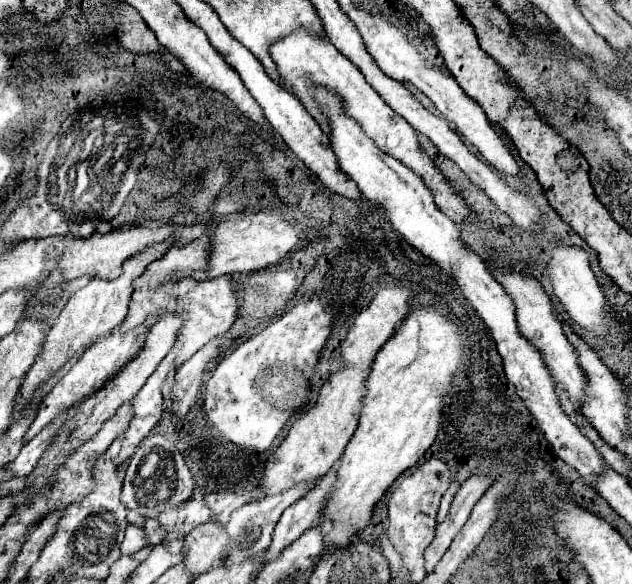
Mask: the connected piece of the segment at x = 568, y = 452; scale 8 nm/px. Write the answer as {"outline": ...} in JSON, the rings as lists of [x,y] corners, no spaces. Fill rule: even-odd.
{"outline":[[[318,88],[316,90],[316,102],[324,108],[324,112],[330,118],[332,132],[328,134],[328,138],[330,138],[330,144],[332,144],[336,156],[338,156],[340,170],[344,174],[348,174],[358,184],[360,192],[368,200],[374,200],[384,210],[384,214],[388,216],[392,226],[402,234],[402,238],[410,246],[414,246],[418,252],[428,256],[446,276],[454,278],[454,282],[460,286],[464,298],[470,300],[470,304],[476,308],[480,318],[490,328],[490,332],[496,340],[496,346],[498,346],[498,354],[504,360],[506,378],[514,384],[516,394],[524,400],[526,408],[536,418],[536,422],[538,422],[540,430],[544,432],[546,440],[550,442],[554,454],[560,456],[572,468],[576,468],[580,472],[580,476],[586,480],[586,484],[592,486],[594,478],[598,474],[602,474],[604,458],[596,452],[592,442],[588,442],[588,438],[562,412],[558,398],[556,398],[556,392],[554,392],[554,380],[546,370],[542,354],[518,332],[512,298],[490,276],[486,262],[462,242],[460,228],[446,214],[442,214],[436,208],[432,194],[424,186],[424,182],[412,170],[408,170],[402,162],[384,154],[362,132],[362,128],[356,120],[352,120],[350,116],[344,116],[342,104],[332,92]]]}

